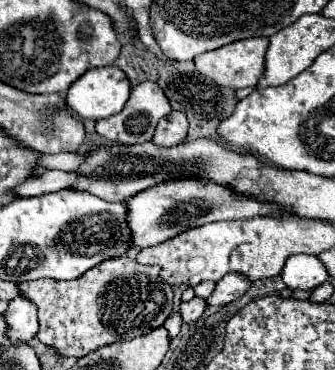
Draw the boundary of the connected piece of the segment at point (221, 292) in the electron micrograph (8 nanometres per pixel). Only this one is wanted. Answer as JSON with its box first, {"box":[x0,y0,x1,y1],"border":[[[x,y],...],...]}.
{"box":[207,273,253,305],"border":[[[229,273],[217,283],[213,295],[207,301],[209,301],[209,305],[227,305],[227,303],[239,299],[241,295],[245,295],[251,285],[253,285],[253,281],[249,281],[247,277],[241,277],[239,273]]]}

